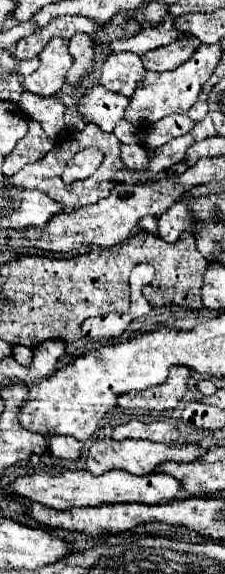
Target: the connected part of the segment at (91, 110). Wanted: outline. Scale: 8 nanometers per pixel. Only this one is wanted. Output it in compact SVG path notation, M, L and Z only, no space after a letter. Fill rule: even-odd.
M103 85L89 87L77 103L77 111L83 115L85 123L95 123L103 131L113 131L117 121L121 121L123 111L129 105L129 97L107 91Z

